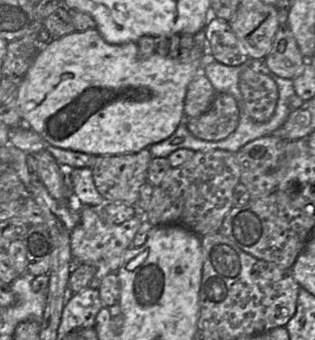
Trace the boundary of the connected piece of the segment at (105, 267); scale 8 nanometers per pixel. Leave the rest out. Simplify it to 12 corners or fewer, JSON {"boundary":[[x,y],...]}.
{"boundary":[[81,205],[70,232],[73,264],[116,273],[144,218],[105,221]]}

